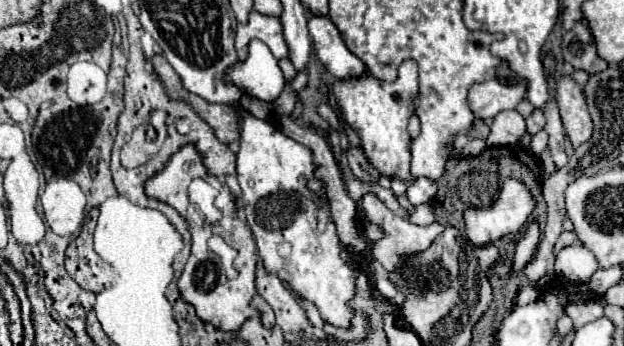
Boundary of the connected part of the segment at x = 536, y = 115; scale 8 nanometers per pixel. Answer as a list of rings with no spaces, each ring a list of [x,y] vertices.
[[[533,109],[533,113],[525,119],[525,123],[527,123],[527,127],[529,127],[529,133],[531,133],[531,135],[533,135],[533,133],[537,133],[537,131],[541,131],[541,129],[543,129],[543,125],[545,125],[543,111],[541,111],[541,109]]]

